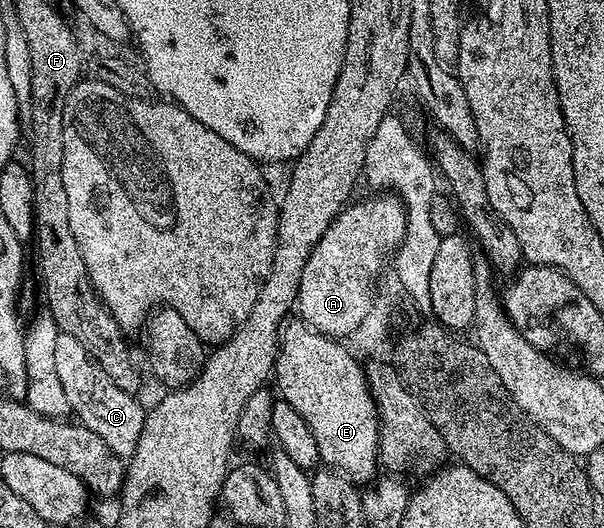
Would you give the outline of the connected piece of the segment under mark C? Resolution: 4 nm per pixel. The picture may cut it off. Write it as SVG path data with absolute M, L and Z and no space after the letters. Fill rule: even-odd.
M58 332L55 338L55 367L59 373L59 383L63 386L63 394L67 394L67 402L72 415L87 430L99 434L114 456L128 458L133 455L135 446L139 442L139 434L143 434L143 422L146 409L141 408L138 397L132 392L119 390L107 374L83 350L82 344L71 334Z

